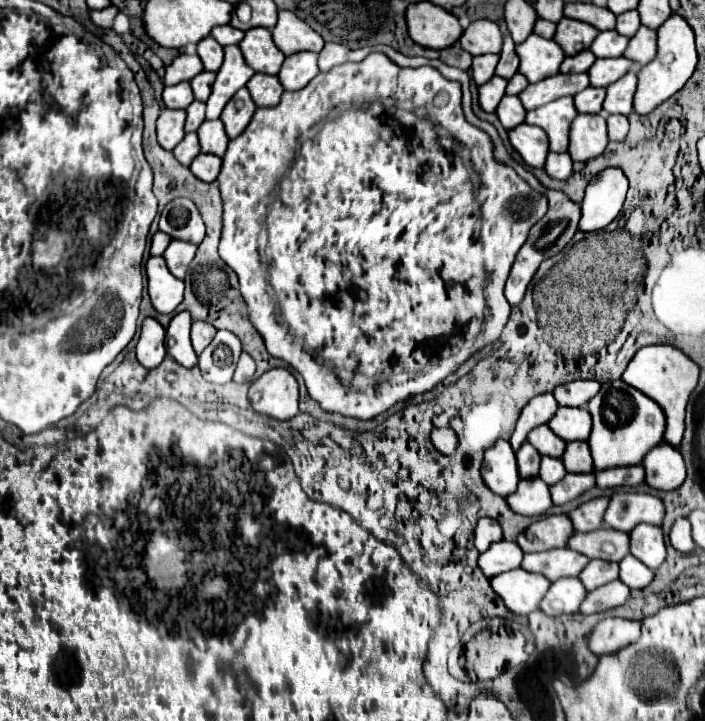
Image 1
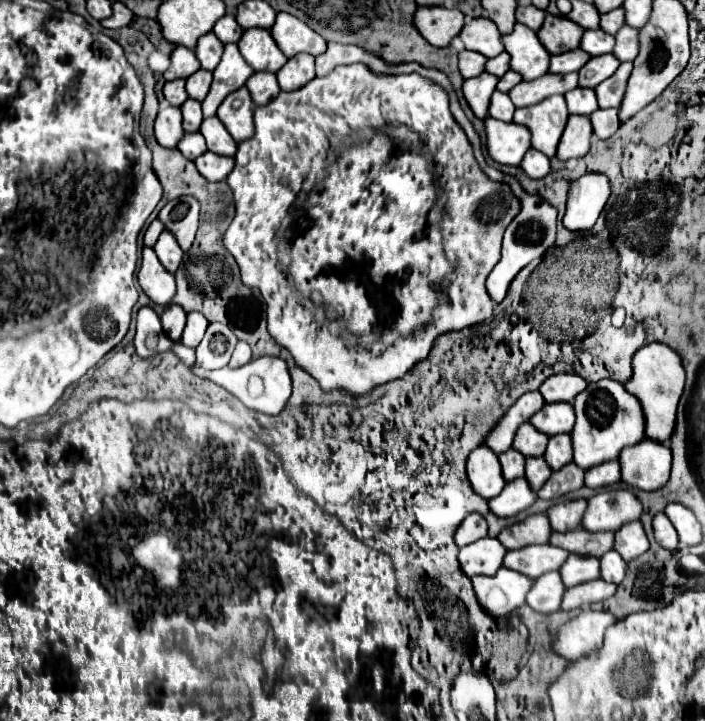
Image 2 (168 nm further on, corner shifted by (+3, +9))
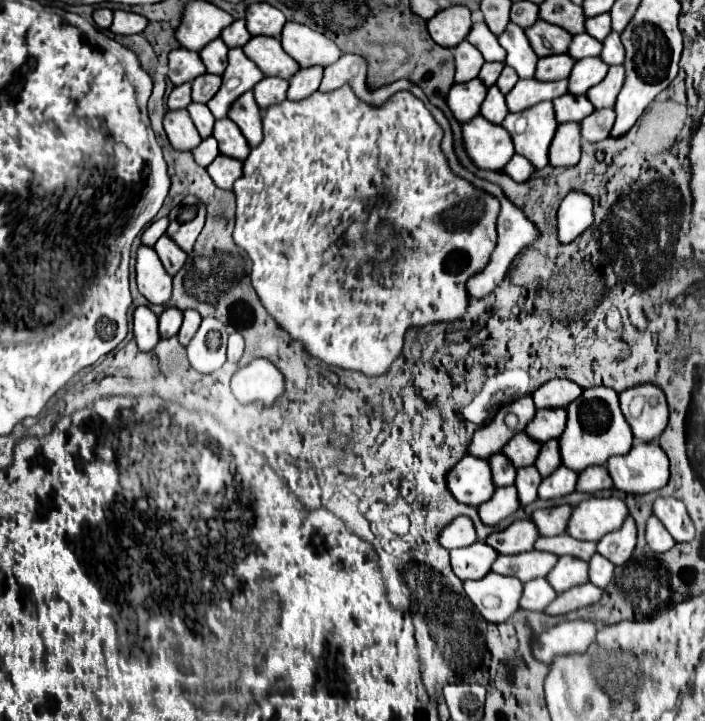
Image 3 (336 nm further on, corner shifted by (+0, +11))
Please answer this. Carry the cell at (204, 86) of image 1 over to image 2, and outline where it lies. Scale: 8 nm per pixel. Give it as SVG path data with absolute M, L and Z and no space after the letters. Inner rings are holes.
M197 70L197 74L191 74L187 78L187 94L189 98L193 100L205 100L207 92L209 92L209 86L211 86L211 80L213 80L213 74L207 72L207 70Z

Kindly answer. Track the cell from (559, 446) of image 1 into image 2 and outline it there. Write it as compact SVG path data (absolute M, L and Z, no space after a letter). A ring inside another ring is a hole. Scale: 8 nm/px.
M525 422L523 426L519 426L519 430L515 432L515 440L513 440L513 450L521 452L525 458L535 458L535 456L543 456L543 450L547 446L549 436L539 434L539 430L535 430L529 422Z

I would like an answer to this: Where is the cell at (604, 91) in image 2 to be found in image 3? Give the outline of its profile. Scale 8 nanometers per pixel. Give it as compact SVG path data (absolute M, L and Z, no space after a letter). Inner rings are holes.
M610 66L606 80L596 84L594 88L588 90L588 100L594 104L594 108L614 108L616 96L624 84L624 66Z

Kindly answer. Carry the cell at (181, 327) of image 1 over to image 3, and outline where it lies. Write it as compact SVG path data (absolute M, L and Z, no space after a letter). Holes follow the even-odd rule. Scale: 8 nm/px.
M166 308L160 316L160 334L162 338L172 338L178 334L182 326L182 310L178 308Z

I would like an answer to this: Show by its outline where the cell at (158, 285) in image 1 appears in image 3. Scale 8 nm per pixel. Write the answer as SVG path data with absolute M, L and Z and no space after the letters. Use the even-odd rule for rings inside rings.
M140 246L136 252L136 282L140 294L152 304L166 304L172 296L172 278L150 246Z

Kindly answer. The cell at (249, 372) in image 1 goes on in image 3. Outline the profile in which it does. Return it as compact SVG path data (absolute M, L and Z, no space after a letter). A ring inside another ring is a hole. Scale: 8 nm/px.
M232 334L228 340L228 360L238 362L244 352L244 338L240 334Z

